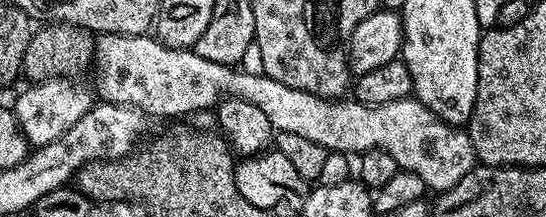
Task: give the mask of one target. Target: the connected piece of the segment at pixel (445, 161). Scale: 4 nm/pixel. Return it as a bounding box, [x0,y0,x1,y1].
[95,34,478,193]

